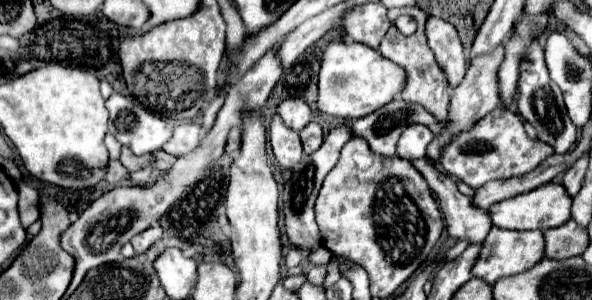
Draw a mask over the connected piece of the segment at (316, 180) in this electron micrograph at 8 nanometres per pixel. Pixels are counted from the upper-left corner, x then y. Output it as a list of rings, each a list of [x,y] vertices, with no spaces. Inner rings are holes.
[[[338,126],[338,128],[332,128],[322,146],[304,156],[296,168],[292,170],[292,176],[290,180],[284,184],[284,194],[282,194],[282,210],[284,210],[284,230],[286,230],[286,236],[290,240],[290,244],[298,246],[298,248],[310,248],[310,250],[316,250],[320,246],[320,232],[318,232],[318,226],[316,226],[316,220],[314,220],[314,202],[318,198],[318,192],[322,188],[322,182],[326,178],[326,174],[336,166],[338,162],[338,156],[340,156],[340,150],[342,146],[352,138],[354,134],[346,128],[346,126]]]

